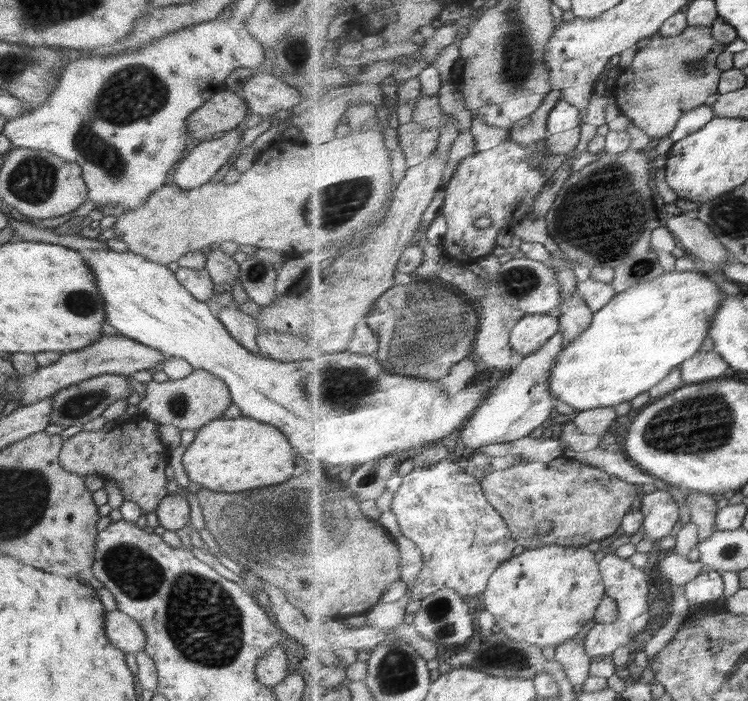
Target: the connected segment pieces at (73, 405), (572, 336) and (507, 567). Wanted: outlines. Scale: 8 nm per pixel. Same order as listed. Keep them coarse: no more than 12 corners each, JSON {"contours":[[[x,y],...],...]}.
{"contours":[[[99,375],[53,395],[50,424],[101,416],[128,399],[130,377]],[[579,293],[556,312],[565,345],[572,345],[594,321],[594,311]],[[587,547],[526,549],[484,592],[510,638],[559,647],[606,584]]]}

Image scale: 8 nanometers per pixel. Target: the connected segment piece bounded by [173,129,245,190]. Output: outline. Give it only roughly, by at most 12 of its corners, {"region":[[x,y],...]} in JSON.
{"region":[[242,129],[191,149],[174,173],[181,190],[198,189],[230,160]]}

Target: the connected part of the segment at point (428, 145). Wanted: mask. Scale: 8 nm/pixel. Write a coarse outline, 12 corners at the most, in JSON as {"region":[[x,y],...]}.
{"region":[[412,122],[398,129],[409,169],[437,152],[441,130]]}

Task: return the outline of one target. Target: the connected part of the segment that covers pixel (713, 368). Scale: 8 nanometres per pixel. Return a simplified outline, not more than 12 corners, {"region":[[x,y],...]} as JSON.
{"region":[[713,350],[681,368],[684,382],[720,378],[732,367]]}

